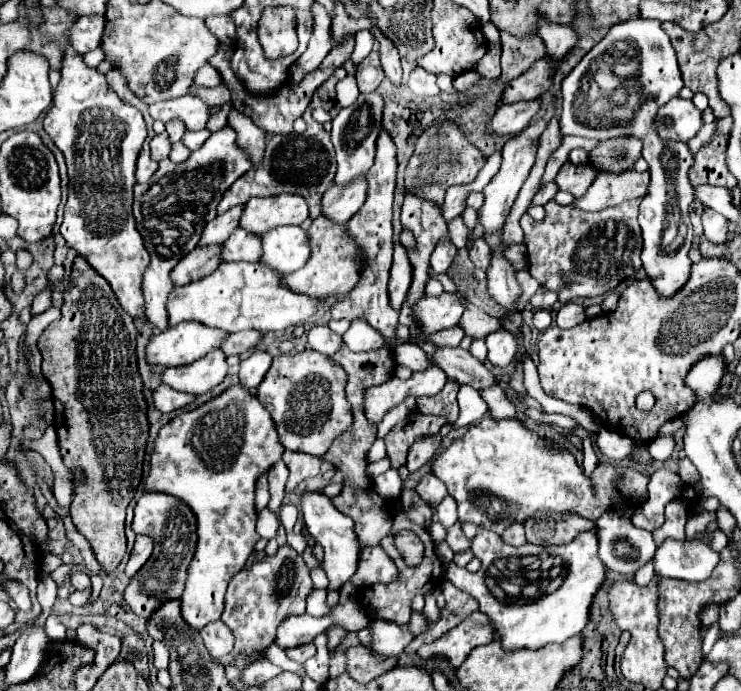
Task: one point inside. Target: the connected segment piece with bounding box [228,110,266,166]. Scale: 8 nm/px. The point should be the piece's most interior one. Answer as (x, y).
(250, 137)

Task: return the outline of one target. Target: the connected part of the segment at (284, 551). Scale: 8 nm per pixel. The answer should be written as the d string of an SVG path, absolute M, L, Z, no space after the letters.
M288 544L278 548L274 556L266 556L264 560L240 570L228 584L224 612L221 616L221 620L235 636L234 649L222 658L212 658L212 662L226 668L230 664L236 664L236 658L240 654L244 654L246 658L258 654L256 660L264 658L266 648L274 644L274 634L284 622L284 618L288 618L290 614L300 616L306 610L306 596L310 590L310 568L302 560L302 556Z

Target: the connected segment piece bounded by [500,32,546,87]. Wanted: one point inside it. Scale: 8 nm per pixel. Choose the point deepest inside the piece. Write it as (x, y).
(517, 55)

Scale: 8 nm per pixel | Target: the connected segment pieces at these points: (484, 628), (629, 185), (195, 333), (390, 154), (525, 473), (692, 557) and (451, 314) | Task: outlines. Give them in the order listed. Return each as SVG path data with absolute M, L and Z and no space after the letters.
M476 610L474 614L470 614L470 618L464 618L458 626L454 626L434 642L424 644L418 650L418 654L424 660L446 656L450 664L458 668L468 658L470 650L474 650L476 646L488 644L494 638L496 638L494 626L490 626L488 618L480 610Z
M630 170L630 172L622 172L622 174L598 174L596 180L590 184L590 188L586 190L584 196L576 198L572 202L572 206L578 206L580 210L586 210L586 212L600 212L608 206L618 206L630 198L638 198L638 196L644 196L646 194L646 186L650 184L650 172L636 172L636 170Z
M180 322L150 340L148 362L164 366L196 362L210 350L220 348L222 338L226 338L222 330L210 330L210 326L198 326L198 322Z
M386 132L378 136L376 142L376 160L374 166L368 170L368 198L364 206L348 220L348 232L354 240L362 246L366 256L366 266L362 268L362 278L350 292L350 296L332 306L334 320L364 320L374 330L378 330L386 338L386 348L394 348L396 340L396 326L398 326L398 312L392 310L388 302L388 272L392 266L392 200L394 200L394 186L396 186L396 148L394 142Z
M484 418L484 420L480 420L476 426L472 426L472 428L468 428L468 432L462 436L462 438L458 438L458 440L454 440L444 452L442 452L442 456L438 456L434 462L432 462L432 472L446 484L446 488L448 488L448 494L458 502L458 518L462 520L462 522L472 522L472 524L476 524L476 526L480 526L480 528L486 528L486 530L492 530L492 532L496 532L496 534L502 534L510 524L514 524L514 522L526 522L528 518L532 518L538 510L552 510L552 512L572 512L572 514L580 514L582 518L586 518L586 520L598 520L606 510L616 510L614 506L616 506L616 500L620 498L620 500L624 500L624 504L628 504L628 506L634 506L634 500L638 502L638 504L644 504L646 500L648 500L648 480L650 480L650 474L648 472L640 472L640 470L636 470L636 468L626 468L626 466L620 466L620 464L612 464L612 462L600 462L596 468L594 468L594 472L590 474L590 476L586 476L584 474L584 468L576 462L576 456L572 454L572 452L568 452L568 450L558 450L558 448L548 448L548 446L540 446L538 444L538 434L534 432L534 430L530 430L530 428L526 428L524 426L524 422L522 420L500 420L500 422L494 422L494 420L490 420L490 418Z
M668 538L666 542L662 542L656 550L656 556L654 556L654 570L656 574L660 576L666 576L666 578L680 578L680 580L688 580L688 582L704 582L706 578L710 578L712 570L718 566L720 562L720 552L716 552L708 540L672 540Z
M442 292L440 296L424 296L414 306L414 318L426 334L434 334L442 328L452 328L458 324L466 310L466 292Z

